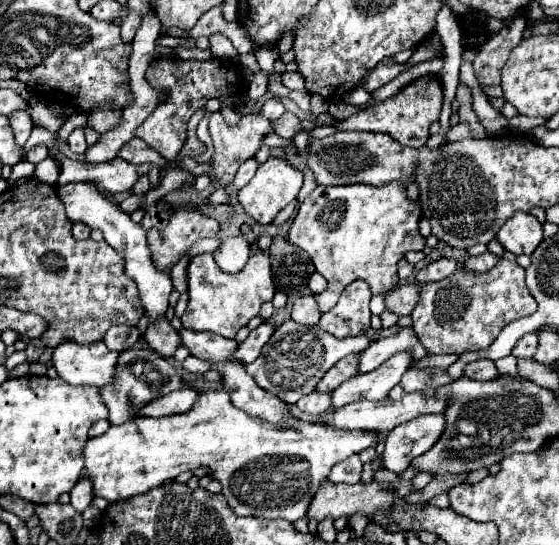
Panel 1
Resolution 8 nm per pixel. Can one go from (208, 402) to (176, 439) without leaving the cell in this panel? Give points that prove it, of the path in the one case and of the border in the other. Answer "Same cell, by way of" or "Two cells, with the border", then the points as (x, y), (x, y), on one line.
Same cell, by way of (192, 420)

